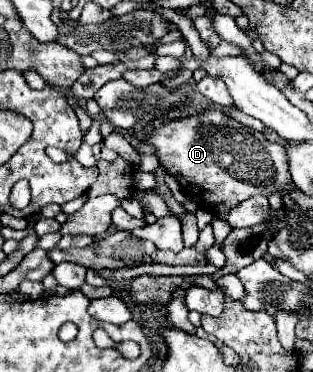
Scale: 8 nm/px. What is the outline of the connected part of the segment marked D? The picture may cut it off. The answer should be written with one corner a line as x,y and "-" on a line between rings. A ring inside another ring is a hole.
205,110
201,114
195,114
195,116
161,122
141,142
151,144
151,146
157,148
159,162
179,182
185,196
191,202
195,202
199,208
209,210
215,218
225,220
225,216
229,214
229,210
233,206
237,206
239,202
243,202
243,200
247,200
251,196
269,198
273,192
279,192
281,196
283,194
289,196
291,192
295,192
295,188
293,188
295,184
293,184
293,180
291,180
291,176
287,172
287,164
285,164
287,156
283,152
283,146
265,140
263,132
255,132
253,128
243,126
239,120
227,116
225,112
219,112
219,110

